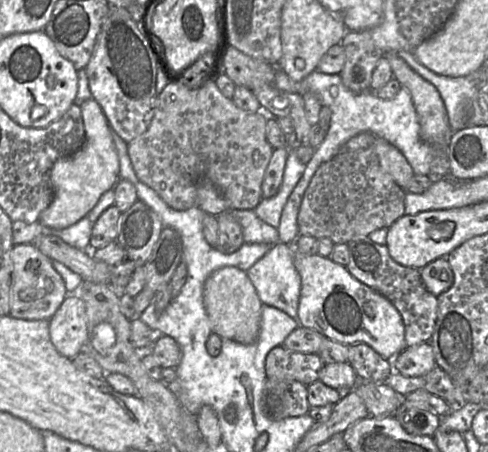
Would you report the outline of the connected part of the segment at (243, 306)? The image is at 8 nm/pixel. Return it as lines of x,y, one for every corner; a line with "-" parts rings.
225,266
213,271
204,283
203,303
213,333
245,345
257,340
263,304
244,270

